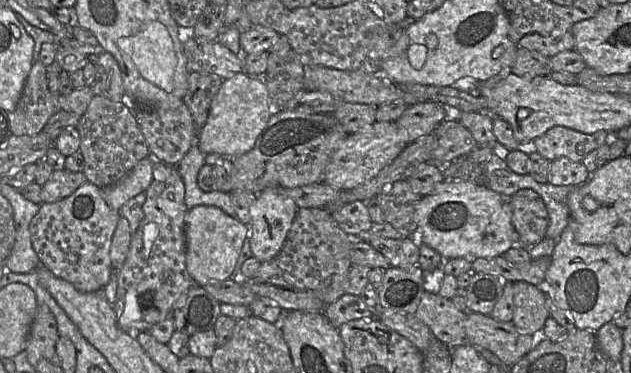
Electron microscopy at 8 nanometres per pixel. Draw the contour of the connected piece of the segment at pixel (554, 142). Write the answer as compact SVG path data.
M554 126L538 136L528 146L528 155L536 150L549 161L567 157L574 162L582 162L592 151L611 139L606 131L585 134L564 126Z

